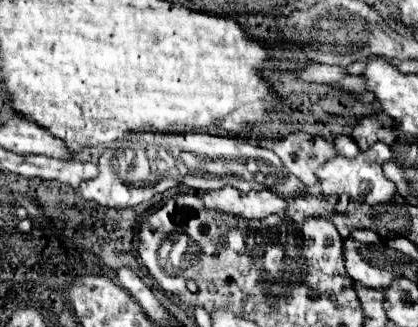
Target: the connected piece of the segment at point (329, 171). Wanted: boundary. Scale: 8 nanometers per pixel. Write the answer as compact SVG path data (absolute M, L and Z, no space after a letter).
M378 142L374 144L372 148L368 148L366 152L360 152L356 158L344 158L344 156L334 156L334 160L328 160L320 170L318 170L318 176L320 176L320 186L322 186L322 192L326 196L332 196L336 194L338 196L338 206L336 210L344 210L346 204L350 204L352 200L362 200L366 202L368 206L376 206L376 204L390 204L394 196L398 196L398 190L396 190L396 184L390 182L384 172L382 172L382 164L392 160L394 154L390 150L388 144L384 142Z

